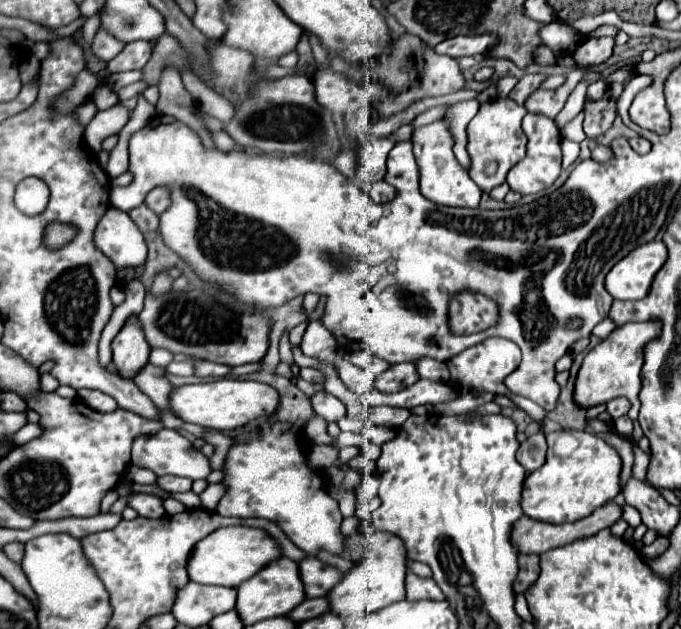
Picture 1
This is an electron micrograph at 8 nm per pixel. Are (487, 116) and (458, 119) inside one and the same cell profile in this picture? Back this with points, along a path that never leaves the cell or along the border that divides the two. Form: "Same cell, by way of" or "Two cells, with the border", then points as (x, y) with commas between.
Two cells, with the border (468, 171), (471, 161), (466, 149), (468, 142), (466, 129), (469, 122), (479, 111), (480, 105)

